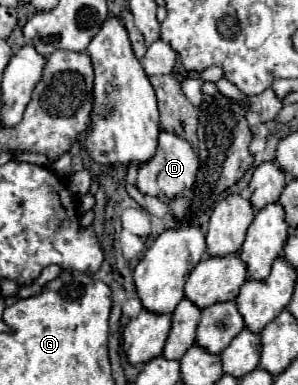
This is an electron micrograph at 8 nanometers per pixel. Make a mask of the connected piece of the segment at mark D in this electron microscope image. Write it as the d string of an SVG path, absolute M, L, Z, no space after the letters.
M161 131L159 133L159 145L155 155L137 167L137 189L147 195L167 195L175 197L183 189L189 189L195 183L195 173L199 169L199 157L191 149L191 145L181 137L171 131Z

